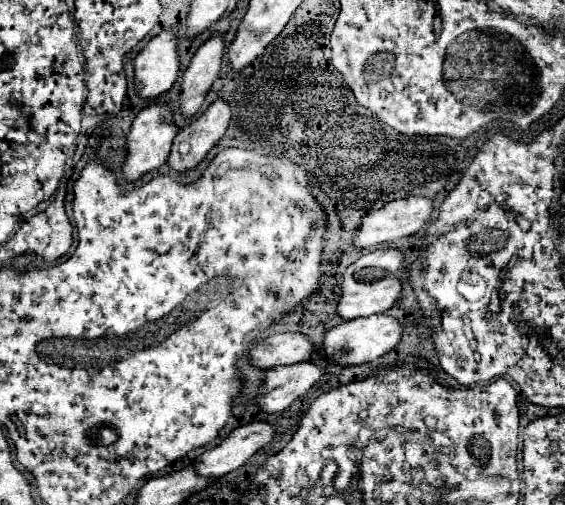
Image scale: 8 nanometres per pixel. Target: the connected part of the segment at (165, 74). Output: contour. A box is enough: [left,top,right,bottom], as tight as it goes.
[134,30,180,100]

